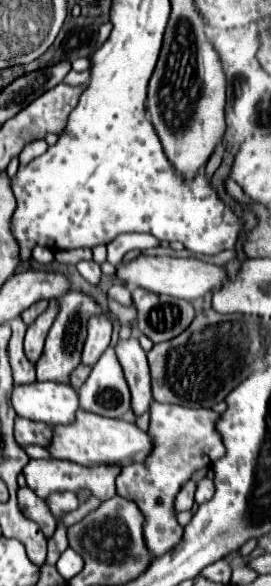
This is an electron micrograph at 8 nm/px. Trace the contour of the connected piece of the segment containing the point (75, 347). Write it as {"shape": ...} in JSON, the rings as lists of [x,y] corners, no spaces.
{"shape":[[[70,291],[64,297],[60,297],[60,313],[46,337],[46,345],[42,351],[42,357],[36,363],[38,381],[56,381],[56,383],[70,383],[70,373],[80,365],[82,347],[86,341],[86,323],[92,317],[92,313],[100,313],[100,307],[94,299],[90,299],[84,293]]]}

